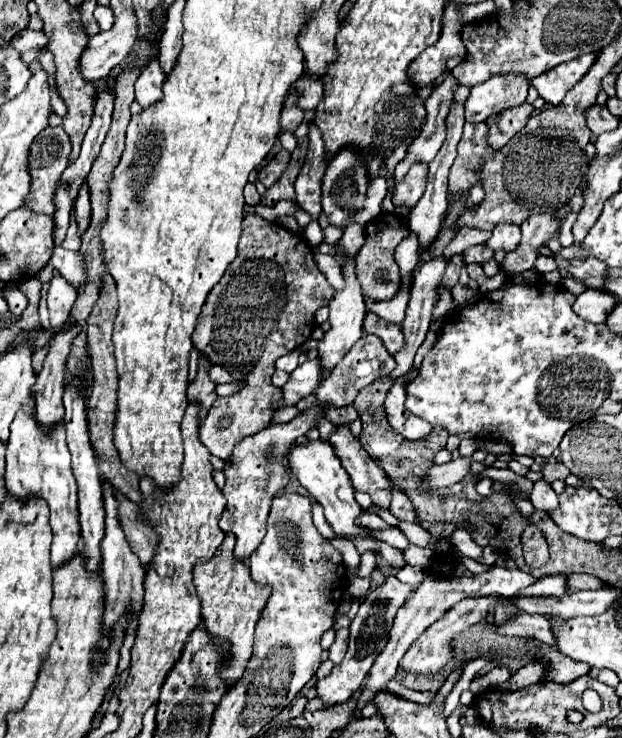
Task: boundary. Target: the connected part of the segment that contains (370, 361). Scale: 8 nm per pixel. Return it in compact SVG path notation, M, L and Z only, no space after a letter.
M362 335L360 341L348 351L348 355L334 367L334 371L322 381L320 389L316 389L316 397L320 401L332 403L334 407L346 407L354 403L354 397L358 395L358 391L366 385L370 385L372 381L386 377L392 369L394 369L394 361L392 355L384 349L384 345L380 345L378 337L372 335Z

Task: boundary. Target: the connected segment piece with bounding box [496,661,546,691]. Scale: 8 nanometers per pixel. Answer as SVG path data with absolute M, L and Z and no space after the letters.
M532 661L528 665L524 665L518 673L514 673L506 683L496 685L496 689L500 691L518 691L518 689L526 689L534 683L538 683L546 673L546 665L542 661Z

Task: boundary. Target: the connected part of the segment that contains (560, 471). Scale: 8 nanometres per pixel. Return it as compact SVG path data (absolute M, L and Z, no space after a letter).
M546 463L546 465L542 465L542 477L546 481L550 481L550 483L556 481L556 479L566 479L568 475L570 475L570 471L562 463Z

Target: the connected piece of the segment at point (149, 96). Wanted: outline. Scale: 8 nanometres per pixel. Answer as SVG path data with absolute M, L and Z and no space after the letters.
M152 61L152 65L148 65L148 69L144 69L140 73L138 81L134 83L136 101L140 103L142 109L146 109L148 105L154 105L156 101L160 101L162 83L164 83L164 73L160 69L160 63Z

